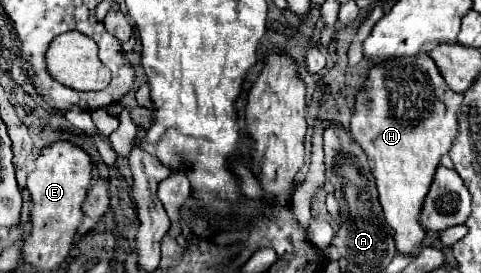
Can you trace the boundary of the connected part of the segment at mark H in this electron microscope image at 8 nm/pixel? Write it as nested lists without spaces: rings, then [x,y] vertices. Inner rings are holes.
[[[429,54],[391,58],[385,66],[369,70],[365,94],[355,90],[351,134],[367,154],[375,176],[379,202],[387,224],[395,230],[395,246],[401,254],[417,254],[425,230],[419,222],[423,200],[433,182],[439,158],[449,152],[457,136],[457,116],[463,94],[453,92]]]

